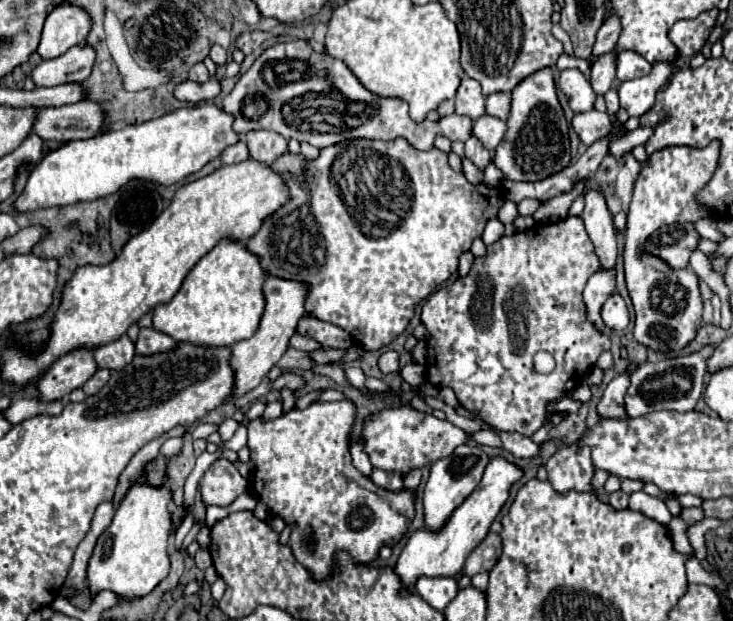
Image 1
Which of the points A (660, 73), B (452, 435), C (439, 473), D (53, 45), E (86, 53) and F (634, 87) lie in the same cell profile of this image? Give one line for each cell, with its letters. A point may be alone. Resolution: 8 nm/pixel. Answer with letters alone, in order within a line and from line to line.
A F
B
C
D
E

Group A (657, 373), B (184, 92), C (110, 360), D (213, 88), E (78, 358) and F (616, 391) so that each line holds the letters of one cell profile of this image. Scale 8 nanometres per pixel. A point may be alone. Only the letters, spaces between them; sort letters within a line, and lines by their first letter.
A
B D
C
E
F

